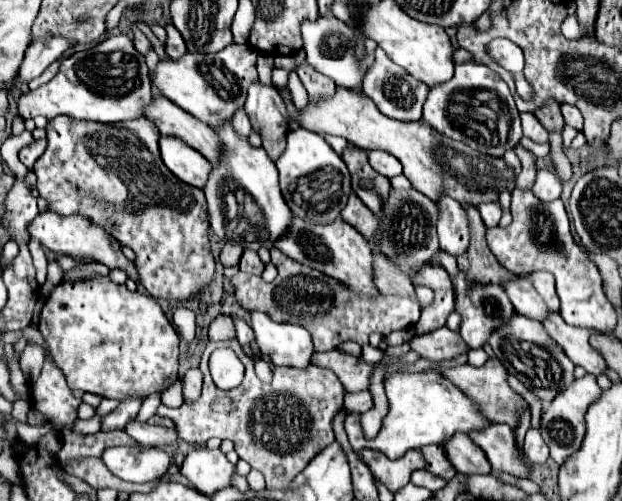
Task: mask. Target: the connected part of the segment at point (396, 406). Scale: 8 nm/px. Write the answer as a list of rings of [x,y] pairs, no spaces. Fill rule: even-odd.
[[[427,371],[427,373],[393,373],[385,379],[385,393],[389,399],[389,413],[383,419],[381,431],[375,439],[365,439],[359,415],[347,415],[345,417],[345,431],[349,435],[349,443],[355,453],[361,449],[377,449],[383,451],[387,457],[397,459],[409,449],[421,449],[425,445],[441,445],[449,441],[455,433],[471,433],[481,431],[491,421],[481,413],[477,403],[469,399],[459,387],[455,387],[445,375],[439,371]]]

